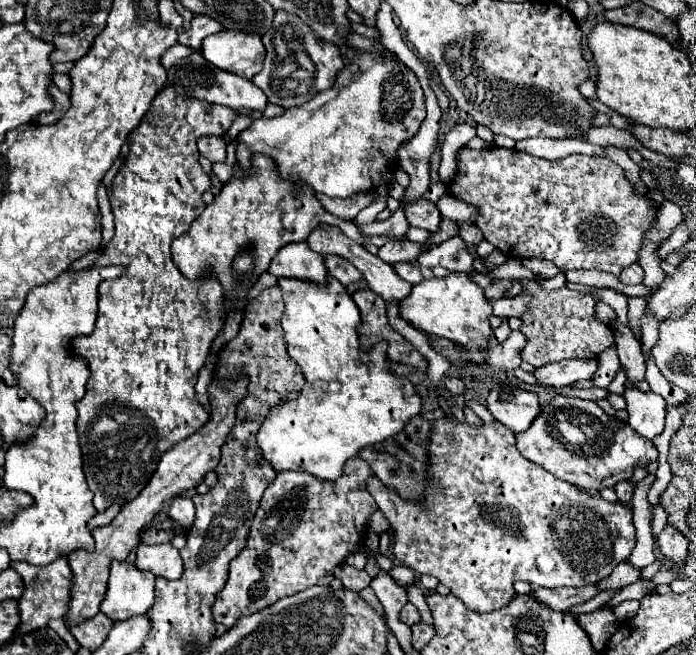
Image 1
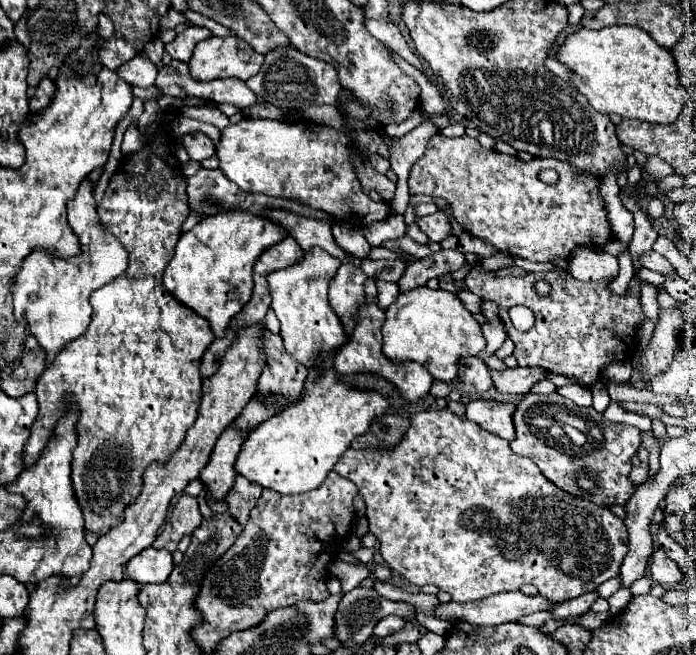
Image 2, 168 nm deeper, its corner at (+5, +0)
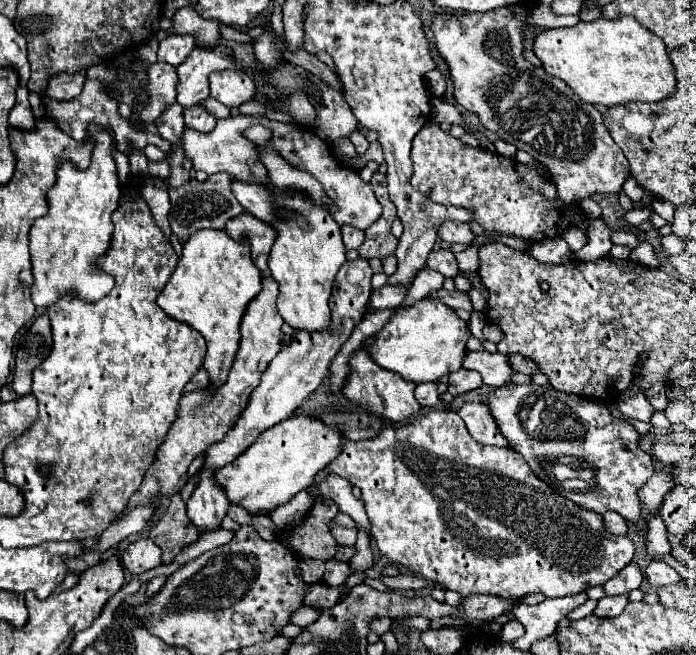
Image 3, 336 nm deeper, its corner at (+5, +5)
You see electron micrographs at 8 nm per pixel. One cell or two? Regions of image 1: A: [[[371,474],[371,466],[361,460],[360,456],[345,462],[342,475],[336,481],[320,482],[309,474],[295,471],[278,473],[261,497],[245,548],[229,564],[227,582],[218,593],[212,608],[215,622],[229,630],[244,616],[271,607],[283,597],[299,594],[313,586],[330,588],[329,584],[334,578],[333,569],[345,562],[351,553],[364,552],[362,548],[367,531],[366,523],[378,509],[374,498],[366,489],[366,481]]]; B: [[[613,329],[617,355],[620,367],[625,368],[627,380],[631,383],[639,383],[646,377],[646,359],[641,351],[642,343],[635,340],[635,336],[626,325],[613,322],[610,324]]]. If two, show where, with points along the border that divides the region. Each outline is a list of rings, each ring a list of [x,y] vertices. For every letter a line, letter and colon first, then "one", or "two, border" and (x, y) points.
A: one
B: one

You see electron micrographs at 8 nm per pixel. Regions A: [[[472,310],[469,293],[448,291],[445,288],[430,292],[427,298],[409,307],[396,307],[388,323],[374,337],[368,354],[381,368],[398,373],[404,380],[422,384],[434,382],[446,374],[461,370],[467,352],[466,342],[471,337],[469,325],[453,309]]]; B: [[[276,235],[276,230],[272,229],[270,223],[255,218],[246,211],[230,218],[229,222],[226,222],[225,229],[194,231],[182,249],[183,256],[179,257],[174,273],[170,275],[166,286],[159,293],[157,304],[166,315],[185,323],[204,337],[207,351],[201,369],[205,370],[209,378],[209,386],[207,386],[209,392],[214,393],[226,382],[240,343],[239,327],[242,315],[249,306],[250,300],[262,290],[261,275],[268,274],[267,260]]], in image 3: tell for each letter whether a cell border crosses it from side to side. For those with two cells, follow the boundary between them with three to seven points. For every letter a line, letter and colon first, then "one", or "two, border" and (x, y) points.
A: two, border (427, 298), (441, 301), (453, 308)
B: two, border (225, 228), (225, 231), (233, 239), (244, 239), (249, 244), (252, 263), (261, 274)

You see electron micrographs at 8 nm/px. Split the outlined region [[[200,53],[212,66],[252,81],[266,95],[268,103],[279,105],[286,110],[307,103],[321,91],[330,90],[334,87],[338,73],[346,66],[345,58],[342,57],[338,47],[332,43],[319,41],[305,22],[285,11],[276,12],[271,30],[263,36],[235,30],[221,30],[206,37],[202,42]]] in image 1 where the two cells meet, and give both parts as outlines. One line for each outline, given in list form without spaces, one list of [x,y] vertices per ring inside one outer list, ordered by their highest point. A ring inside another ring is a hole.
[[[285,11],[276,12],[271,30],[262,36],[262,43],[266,50],[263,69],[260,69],[250,81],[263,91],[268,103],[279,105],[286,110],[307,103],[321,91],[330,90],[331,87],[334,87],[338,73],[346,66],[345,58],[342,57],[338,47],[332,43],[319,41],[305,22],[296,18],[296,15],[287,14]]]
[[[221,30],[202,42],[203,58],[227,73],[251,80],[263,69],[266,50],[262,36],[235,30]]]

